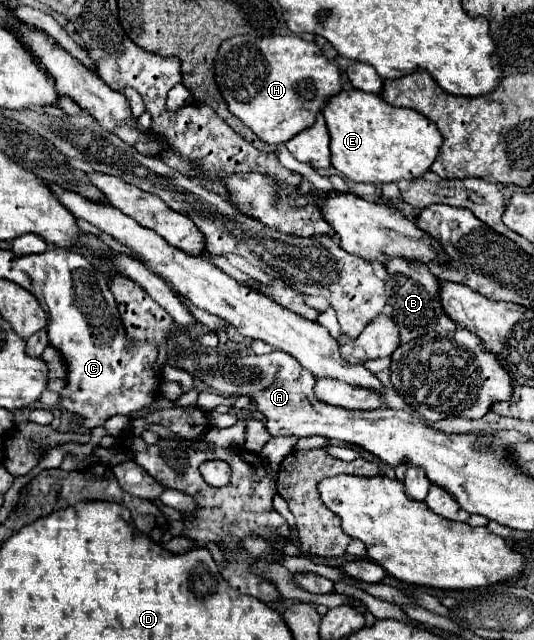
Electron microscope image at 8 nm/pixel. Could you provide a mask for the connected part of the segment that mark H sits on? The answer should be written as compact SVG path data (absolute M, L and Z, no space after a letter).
M235 36L227 40L215 58L215 80L229 106L229 110L243 120L263 142L285 144L305 128L317 122L317 114L323 110L325 100L341 92L341 74L331 64L315 42L307 42L299 36Z

